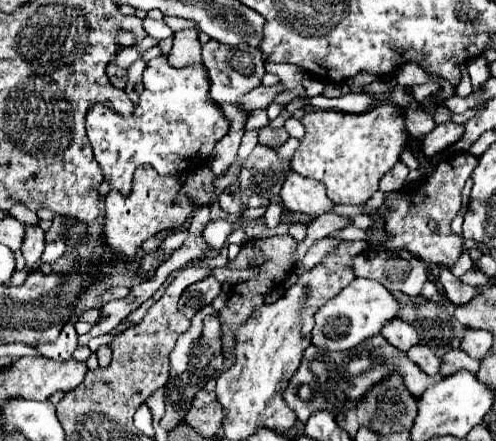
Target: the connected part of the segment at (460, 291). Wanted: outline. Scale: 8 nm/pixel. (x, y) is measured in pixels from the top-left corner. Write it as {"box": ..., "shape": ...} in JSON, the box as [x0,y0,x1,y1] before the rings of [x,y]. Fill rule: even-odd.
{"box":[440,265,480,305],"shape":[[[444,265],[440,267],[440,287],[444,291],[444,295],[454,303],[454,305],[464,305],[468,303],[472,297],[476,297],[480,293],[478,287],[472,287],[472,285],[464,285],[460,283],[452,273],[450,273],[450,267]]]}

